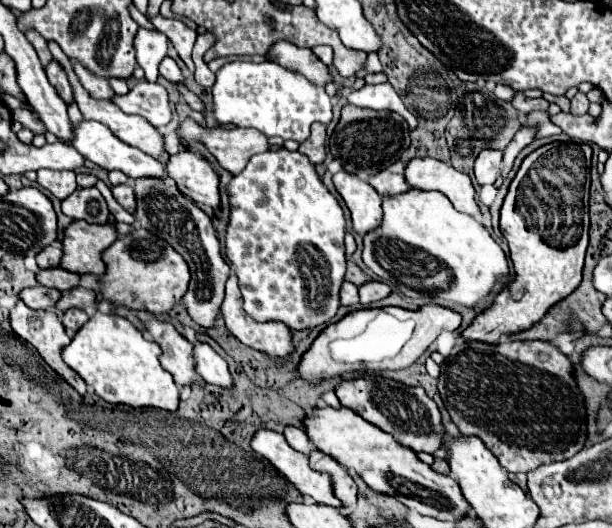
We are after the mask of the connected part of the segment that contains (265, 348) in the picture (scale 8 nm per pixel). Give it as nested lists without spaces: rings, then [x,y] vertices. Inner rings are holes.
[[[231,275],[227,281],[227,295],[221,307],[227,329],[247,347],[257,349],[271,357],[273,361],[287,361],[295,351],[291,341],[291,329],[279,321],[257,323],[241,307],[241,293],[237,287],[237,277]]]

